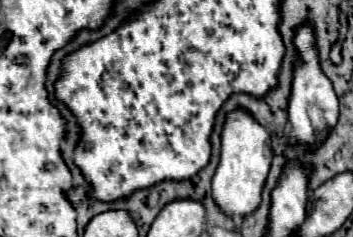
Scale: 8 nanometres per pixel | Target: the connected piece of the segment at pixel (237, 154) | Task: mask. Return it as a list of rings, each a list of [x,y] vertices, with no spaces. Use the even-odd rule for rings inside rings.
[[[235,108],[225,116],[221,130],[221,158],[213,176],[213,198],[229,216],[251,214],[261,202],[261,190],[273,160],[269,130],[261,126],[247,110]]]

